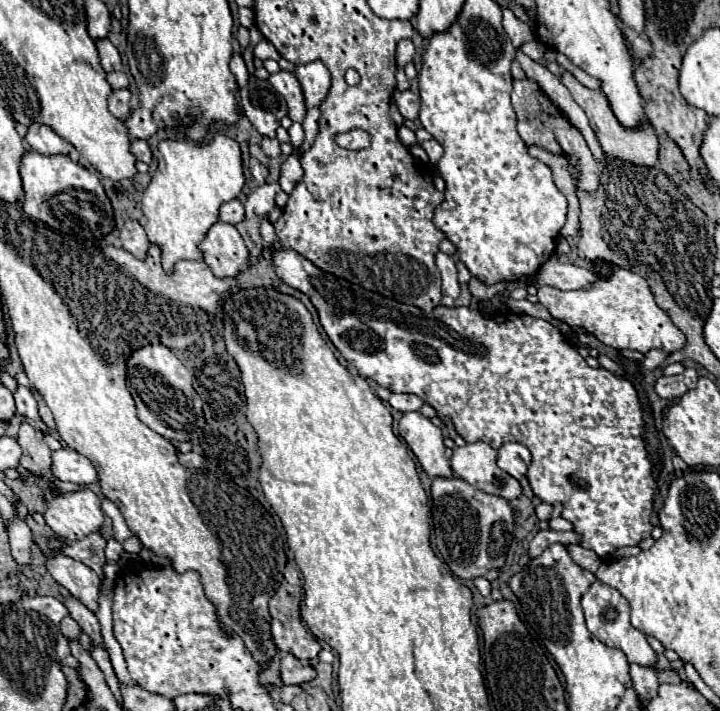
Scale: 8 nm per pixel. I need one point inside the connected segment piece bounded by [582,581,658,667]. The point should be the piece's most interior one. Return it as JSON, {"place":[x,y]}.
{"place":[607,614]}

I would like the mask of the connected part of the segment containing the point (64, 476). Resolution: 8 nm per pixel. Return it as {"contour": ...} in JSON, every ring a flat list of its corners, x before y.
{"contour":[[58,449,52,457,52,473,60,481,92,485,98,481,92,461,74,449]]}

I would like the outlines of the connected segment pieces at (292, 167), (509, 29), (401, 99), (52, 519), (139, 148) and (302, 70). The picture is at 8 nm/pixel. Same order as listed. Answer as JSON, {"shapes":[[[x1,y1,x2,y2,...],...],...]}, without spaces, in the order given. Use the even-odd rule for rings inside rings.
{"shapes":[[[290,155,284,163,282,163,282,169,280,169,280,189,284,193,292,193,292,187,302,179,304,175,304,169,300,165,300,159,296,155]],[[508,11,508,15,502,17,502,27,504,27,504,31,508,33,508,37,512,39,512,43,514,43,516,47,520,47,522,43,534,39,532,25,526,25,526,23,518,21,512,11]],[[394,91,394,101,402,113,404,119,414,121,420,111,420,97,412,91]],[[88,487,48,499,44,519,50,529,68,543,98,533,104,525,100,499]],[[134,139,134,141,132,141,132,153,138,157,138,161,144,161,146,165,152,163,152,151,150,151,150,147,148,147,148,141]],[[312,61,306,65,298,65,294,75,300,81,306,107,318,107,330,89,330,71,322,61]]]}

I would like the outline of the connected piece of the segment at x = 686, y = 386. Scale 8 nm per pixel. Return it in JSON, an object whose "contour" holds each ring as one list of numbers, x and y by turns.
{"contour":[[688,367,684,373,674,375,674,377,660,377,656,379,656,393,662,399,676,399,682,397,686,391,694,389,698,381,698,373,696,369]]}

